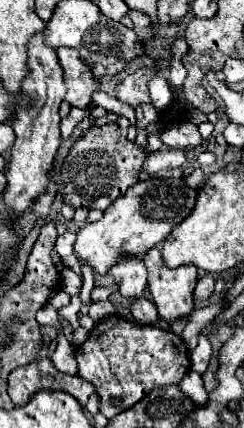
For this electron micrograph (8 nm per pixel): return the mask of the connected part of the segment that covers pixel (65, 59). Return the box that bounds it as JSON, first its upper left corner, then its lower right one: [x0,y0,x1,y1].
[57,48,101,108]

